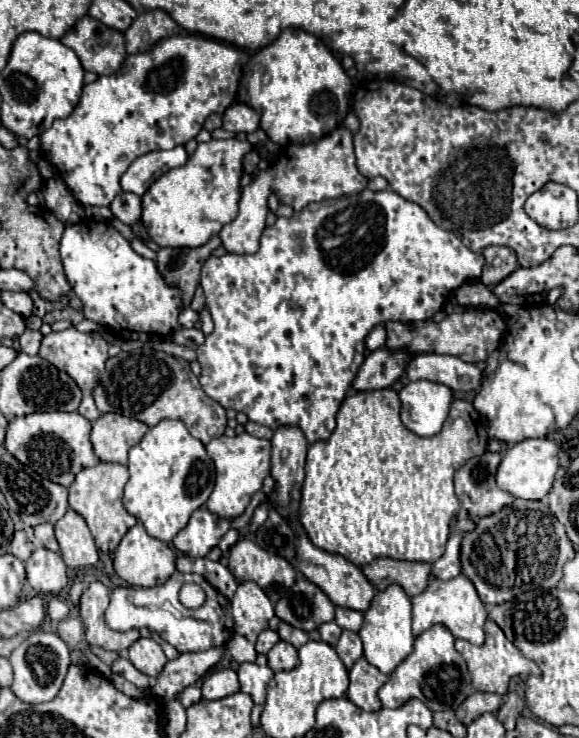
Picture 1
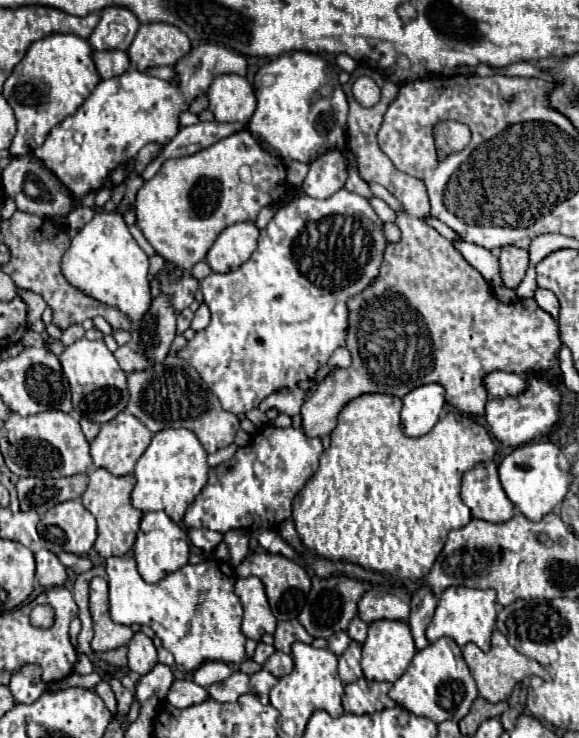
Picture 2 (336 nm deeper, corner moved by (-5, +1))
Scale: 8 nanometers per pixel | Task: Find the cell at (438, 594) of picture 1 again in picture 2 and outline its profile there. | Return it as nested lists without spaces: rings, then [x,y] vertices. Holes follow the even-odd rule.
[[[449,586],[443,590],[439,596],[439,604],[435,610],[435,616],[427,628],[427,638],[429,642],[439,640],[441,636],[453,638],[459,646],[465,646],[467,642],[477,644],[483,652],[489,650],[489,640],[491,632],[495,628],[495,592],[493,590],[475,590],[475,588],[465,588],[465,586]]]

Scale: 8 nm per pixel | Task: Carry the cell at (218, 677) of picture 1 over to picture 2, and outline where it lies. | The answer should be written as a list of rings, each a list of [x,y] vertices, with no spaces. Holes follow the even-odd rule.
[[[233,672],[227,680],[211,684],[207,688],[209,696],[217,702],[237,702],[239,696],[249,692],[249,676],[245,672]]]

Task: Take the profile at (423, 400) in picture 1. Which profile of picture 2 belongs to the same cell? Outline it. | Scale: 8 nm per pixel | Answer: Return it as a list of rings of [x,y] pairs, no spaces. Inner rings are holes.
[[[423,384],[411,390],[403,398],[401,410],[403,432],[411,438],[425,436],[437,424],[443,406],[445,406],[445,390],[441,384]]]

